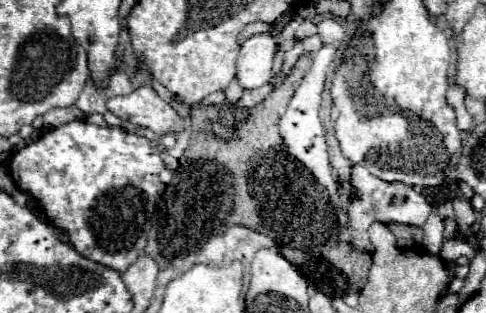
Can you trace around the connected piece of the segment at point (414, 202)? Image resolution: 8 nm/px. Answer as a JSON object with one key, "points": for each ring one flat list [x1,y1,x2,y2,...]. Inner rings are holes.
{"points":[[354,164,352,166,352,178,350,184,356,192,356,198,348,200,346,212,348,212,348,230,350,230,350,246,356,252,366,252,372,254,372,242,368,238,368,228,374,222,384,222,384,224,408,224,408,226,424,226,428,214,432,212,432,206,428,200,418,194,412,186,402,184,402,182,384,182,370,174,364,166]]}

